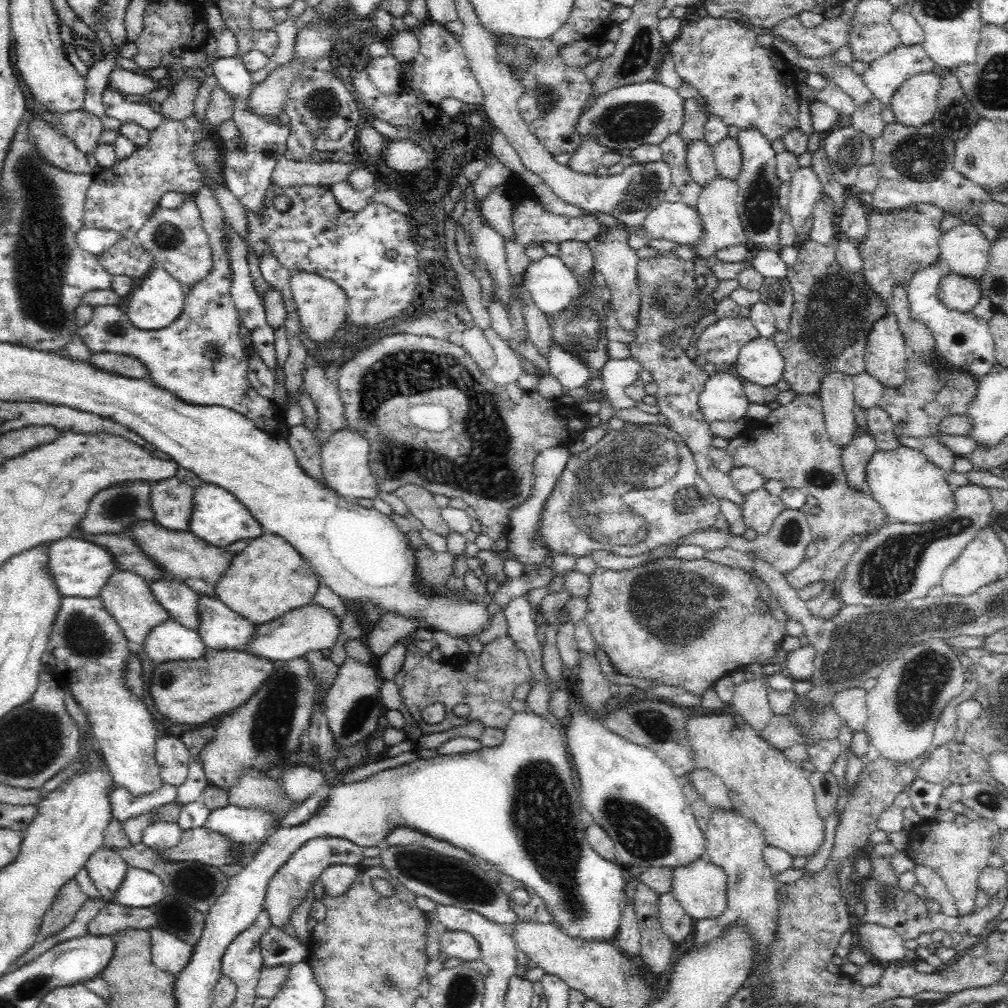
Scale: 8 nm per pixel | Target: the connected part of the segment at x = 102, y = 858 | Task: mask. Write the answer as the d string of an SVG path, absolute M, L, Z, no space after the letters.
M102 846L88 857L84 868L99 894L108 903L112 902L112 894L122 884L129 867L116 851Z

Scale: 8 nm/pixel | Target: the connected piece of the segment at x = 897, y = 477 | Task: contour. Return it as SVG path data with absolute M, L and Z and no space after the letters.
M900 445L896 449L876 449L866 464L866 483L871 497L885 510L888 521L924 524L953 510L955 502L944 470L929 462L919 450Z

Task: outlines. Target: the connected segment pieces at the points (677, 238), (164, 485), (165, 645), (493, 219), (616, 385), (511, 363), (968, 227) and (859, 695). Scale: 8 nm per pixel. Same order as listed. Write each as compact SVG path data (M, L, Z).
M662 201L648 217L635 227L623 228L628 234L642 232L652 240L668 240L676 244L692 244L703 232L698 211L688 207L684 201Z
M176 476L154 481L149 492L153 520L168 530L187 530L192 499L193 488Z
M174 619L165 620L148 630L142 647L150 660L158 663L196 658L206 650L194 629L186 628Z
M503 189L496 190L480 204L487 223L502 236L511 236L512 206Z
M632 356L621 360L610 358L604 364L603 390L606 390L614 408L630 409L635 406L636 403L626 396L625 390L627 386L636 383L640 378L640 372L642 372L642 365Z
M489 327L483 331L496 355L496 364L494 368L491 368L487 372L489 379L502 387L508 386L508 384L512 384L512 382L516 382L522 374L522 371L513 349L505 342L502 342L499 336L497 336L495 332L492 332Z
M960 223L939 238L940 258L949 272L980 280L989 267L991 242L972 223Z
M861 687L840 692L832 702L840 720L846 724L846 728L852 734L865 732L865 724L868 720L867 691Z

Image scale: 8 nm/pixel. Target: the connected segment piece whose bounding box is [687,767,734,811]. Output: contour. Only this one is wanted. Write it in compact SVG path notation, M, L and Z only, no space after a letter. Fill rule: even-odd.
M698 767L697 770L691 771L687 776L690 776L692 785L698 789L702 800L712 811L734 809L730 795L728 795L728 787L713 772Z

